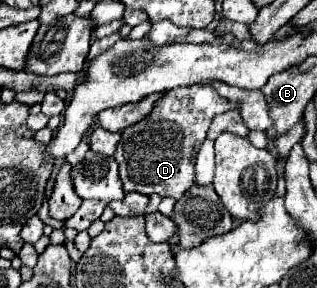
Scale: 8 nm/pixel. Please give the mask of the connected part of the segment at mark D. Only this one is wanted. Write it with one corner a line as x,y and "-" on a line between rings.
190,85
168,91
146,121
140,121
120,133
122,143
118,145
114,159
120,165
120,181
126,193
158,193
162,197
180,199
184,191
196,183
194,157
206,139
210,121
214,115
230,109
236,109
236,105
222,99
212,85

